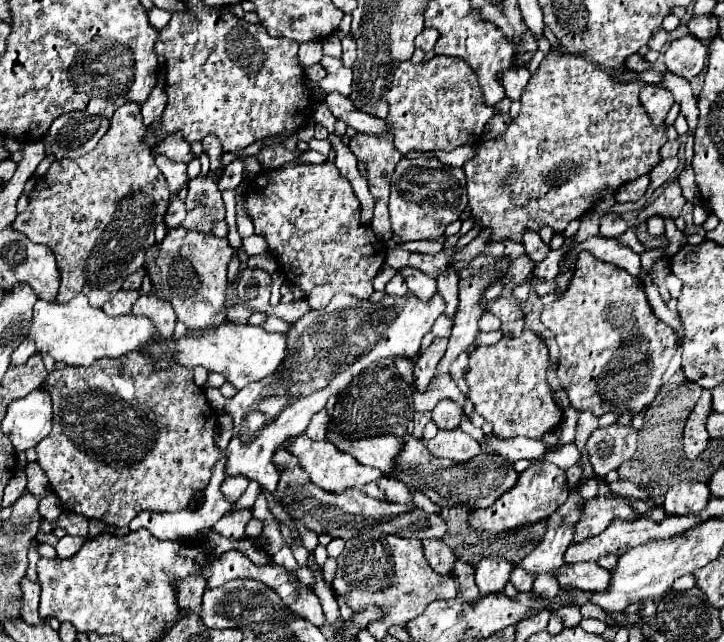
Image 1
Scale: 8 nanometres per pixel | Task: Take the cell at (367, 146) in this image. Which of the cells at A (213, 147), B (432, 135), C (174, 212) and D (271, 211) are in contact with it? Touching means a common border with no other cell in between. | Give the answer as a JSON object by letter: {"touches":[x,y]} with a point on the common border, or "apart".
{"A":"apart","B":{"touches":[395,145]},"C":"apart","D":{"touches":[376,235]}}

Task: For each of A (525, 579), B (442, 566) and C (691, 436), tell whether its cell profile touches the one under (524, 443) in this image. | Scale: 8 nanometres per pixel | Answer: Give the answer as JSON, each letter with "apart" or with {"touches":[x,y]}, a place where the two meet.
{"A":"apart","B":"apart","C":"apart"}

